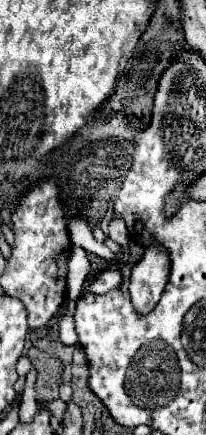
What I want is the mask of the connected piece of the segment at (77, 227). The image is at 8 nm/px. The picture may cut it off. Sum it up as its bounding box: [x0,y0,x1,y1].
[68,214,116,260]

